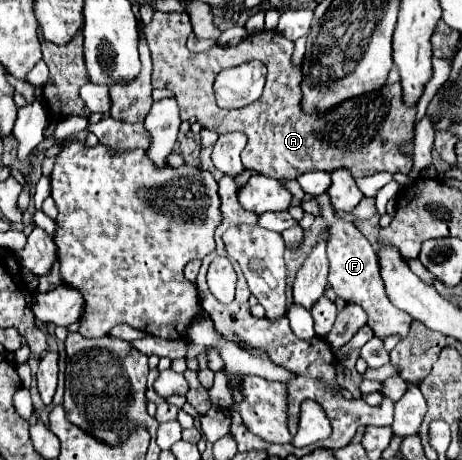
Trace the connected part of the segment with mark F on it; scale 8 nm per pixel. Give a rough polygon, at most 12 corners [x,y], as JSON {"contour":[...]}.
{"contour":[[315,197],[327,221],[329,287],[363,307],[377,339],[405,339],[377,253],[355,223]]}

